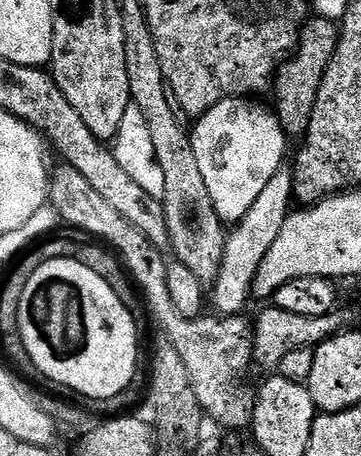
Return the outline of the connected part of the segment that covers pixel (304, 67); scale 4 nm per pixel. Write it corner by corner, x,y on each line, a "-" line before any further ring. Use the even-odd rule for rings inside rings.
313,16
300,33
300,43
294,59
285,60
277,68
274,78
274,94
276,93
274,112
289,138
300,139
307,133
314,103
318,99
318,91
326,75
326,67
330,59
334,59
334,51
339,42
340,30
337,22
327,21
325,17

